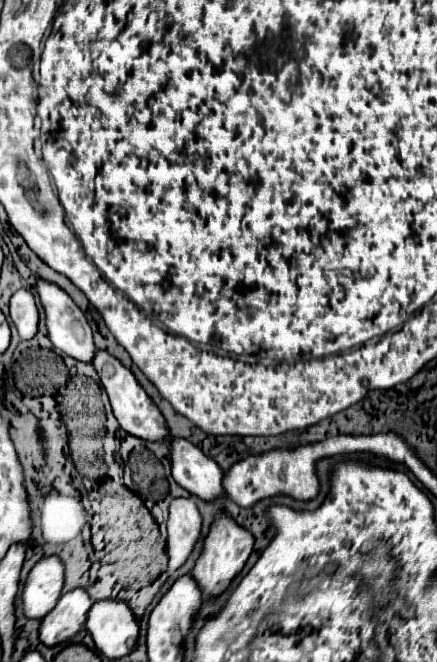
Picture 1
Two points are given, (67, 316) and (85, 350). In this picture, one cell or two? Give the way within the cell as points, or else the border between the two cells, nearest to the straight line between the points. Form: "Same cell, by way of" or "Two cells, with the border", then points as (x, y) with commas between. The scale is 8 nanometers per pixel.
Same cell, by way of (76, 348)

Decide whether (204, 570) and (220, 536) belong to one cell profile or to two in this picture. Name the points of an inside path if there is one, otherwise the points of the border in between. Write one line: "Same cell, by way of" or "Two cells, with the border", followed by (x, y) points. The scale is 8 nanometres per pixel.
Same cell, by way of (207, 565)

